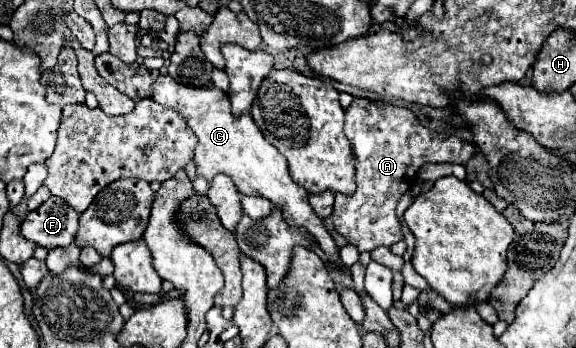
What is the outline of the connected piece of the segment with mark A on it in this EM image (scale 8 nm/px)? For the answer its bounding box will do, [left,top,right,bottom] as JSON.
[333,99,475,253]

